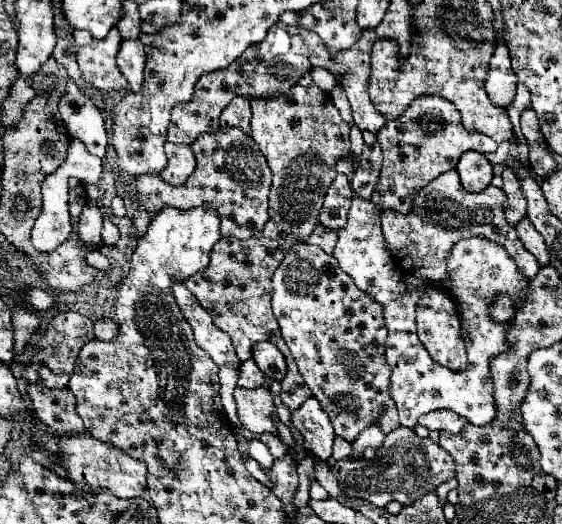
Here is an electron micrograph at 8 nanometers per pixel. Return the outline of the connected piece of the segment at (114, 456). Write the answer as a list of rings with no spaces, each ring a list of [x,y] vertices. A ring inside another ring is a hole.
[[[89,434],[79,436],[59,436],[59,452],[63,460],[63,468],[67,470],[69,478],[79,484],[79,488],[99,490],[107,488],[119,498],[137,498],[147,488],[147,466],[141,460],[135,460],[123,450],[109,446],[107,442],[99,442]]]

